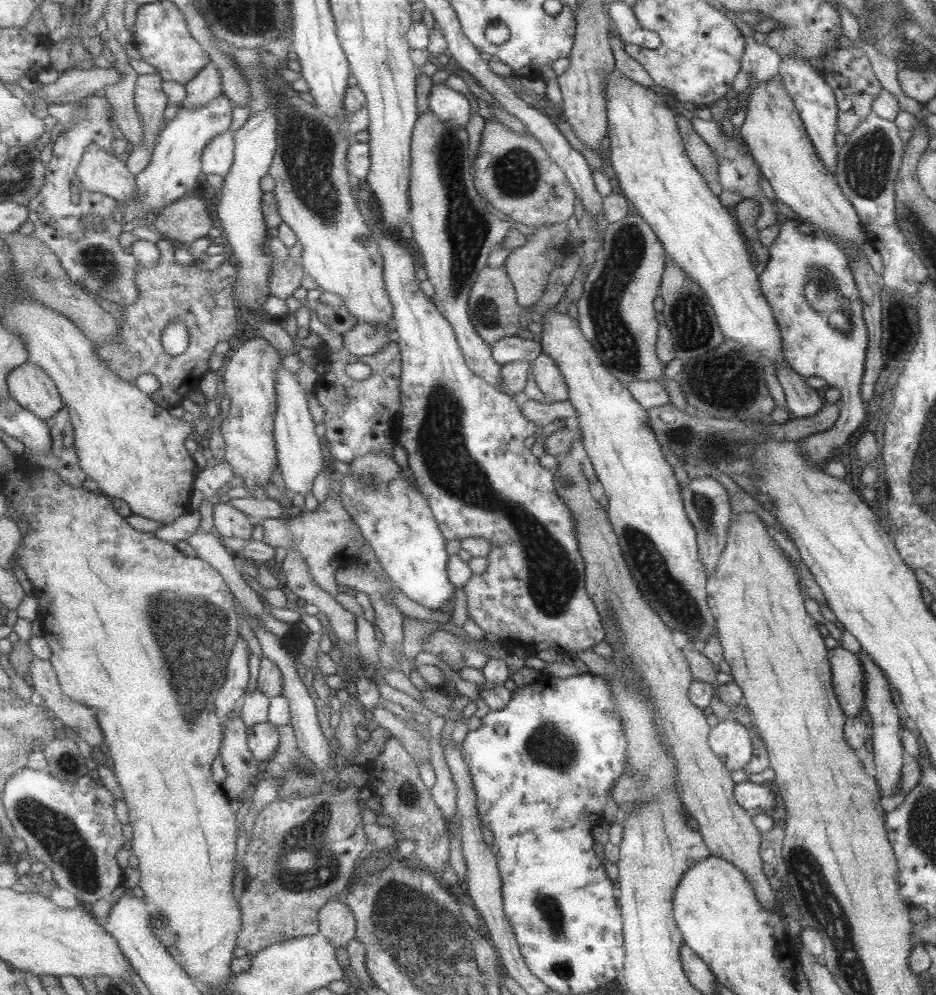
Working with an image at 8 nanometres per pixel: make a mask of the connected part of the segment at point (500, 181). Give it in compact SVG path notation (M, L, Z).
M485 119L479 140L479 153L473 161L476 192L491 208L507 215L510 222L527 227L541 227L554 223L565 224L574 214L575 194L561 168L549 159L539 141L528 131L513 132L494 119Z

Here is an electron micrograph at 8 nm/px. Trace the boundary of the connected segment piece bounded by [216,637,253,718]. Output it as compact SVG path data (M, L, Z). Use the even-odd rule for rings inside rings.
M242 637L237 641L227 670L224 688L216 700L217 714L224 718L231 714L245 696L249 686L249 655L253 654Z

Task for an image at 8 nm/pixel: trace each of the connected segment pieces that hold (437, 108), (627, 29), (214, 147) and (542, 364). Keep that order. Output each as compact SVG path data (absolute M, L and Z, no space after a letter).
M435 83L430 94L430 109L442 121L451 122L456 127L465 127L471 116L469 98L461 92L449 88L447 84Z
M622 1L611 2L605 5L608 18L610 18L622 43L630 42L637 46L651 49L657 48L660 44L660 38L656 32L643 30L639 26L632 8Z
M230 130L220 132L216 138L213 138L212 143L205 148L202 157L203 172L207 175L227 177L235 163L235 148L235 133Z
M540 351L540 354L531 363L533 364L533 379L547 401L563 402L567 400L567 387L554 360Z

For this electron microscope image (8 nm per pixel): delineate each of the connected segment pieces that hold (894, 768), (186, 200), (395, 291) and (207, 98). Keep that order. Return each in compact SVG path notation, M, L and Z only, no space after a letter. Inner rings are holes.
M865 653L858 656L863 675L865 675L865 709L871 720L871 740L873 762L875 764L875 776L873 777L880 788L880 796L894 796L898 794L898 782L900 780L900 771L902 767L903 748L898 735L900 727L900 718L897 716L897 708L891 702L891 694L889 694L888 680L883 676L883 672L871 662Z
M192 193L159 212L154 226L167 240L182 245L207 237L211 228L217 227L218 223L213 222L207 204Z
M359 201L360 202L360 208L361 212L363 212L363 216L365 218L365 222L369 225L369 228L374 232L375 236L377 236L377 240L380 242L382 251L384 252L384 269L385 269L385 286L388 289L389 296L392 297L392 303L395 305L395 328L396 328L396 338L397 342L400 344L401 350L402 350L402 361L403 361L403 366L402 366L402 383L401 383L401 388L402 388L402 403L403 408L401 409L401 412L399 414L399 442L403 445L403 448L408 452L408 457L410 460L410 469L412 472L412 477L414 480L417 482L417 484L420 486L421 492L425 493L425 496L428 498L428 501L430 502L431 508L433 509L433 512L435 513L437 522L440 524L440 529L441 532L444 532L445 538L447 540L458 540L462 541L464 538L475 536L475 537L481 537L484 538L485 540L489 540L490 544L490 551L487 553L487 556L484 556L487 559L487 566L486 569L481 572L481 574L478 575L473 575L467 583L465 583L462 586L462 590L464 591L464 594L466 595L466 602L467 602L467 611L471 620L485 633L493 634L497 636L499 640L507 640L511 641L515 645L522 647L526 655L529 654L535 654L538 651L541 650L553 650L556 653L559 653L561 655L568 655L571 656L573 653L578 653L579 651L584 651L587 649L590 649L593 645L601 642L604 640L604 630L602 628L601 622L599 615L597 614L597 610L595 610L593 601L589 598L589 595L586 593L584 584L583 584L583 577L584 577L584 560L582 559L582 556L580 555L580 552L578 551L578 546L577 546L577 541L575 540L575 535L574 535L574 530L573 530L573 521L569 512L569 509L566 507L566 504L563 504L563 501L560 499L559 496L557 496L557 493L553 490L553 483L552 483L552 474L551 470L545 469L543 466L539 465L538 461L535 460L535 456L523 446L523 440L527 438L527 436L531 436L533 434L533 430L535 430L535 424L533 424L533 421L529 420L527 417L523 415L523 413L520 411L519 404L515 401L514 398L507 396L505 393L502 393L499 388L495 388L493 385L490 385L488 382L484 381L480 376L477 376L476 373L473 372L472 368L469 368L469 365L467 364L464 352L462 351L461 345L459 344L457 335L456 335L456 329L453 328L453 325L445 318L445 315L443 312L440 311L438 306L434 303L434 301L429 297L427 297L427 294L421 290L421 282L417 280L417 276L415 276L415 258L411 256L411 252L407 248L403 248L403 246L399 246L399 242L396 242L393 240L393 238L390 238L388 234L381 233L380 230L377 228L377 225L380 220L378 220L378 216L375 213L371 213L371 208L369 208L369 204L367 202Z
M209 63L195 79L186 84L187 98L181 103L182 108L201 108L225 94L222 72L217 65Z

